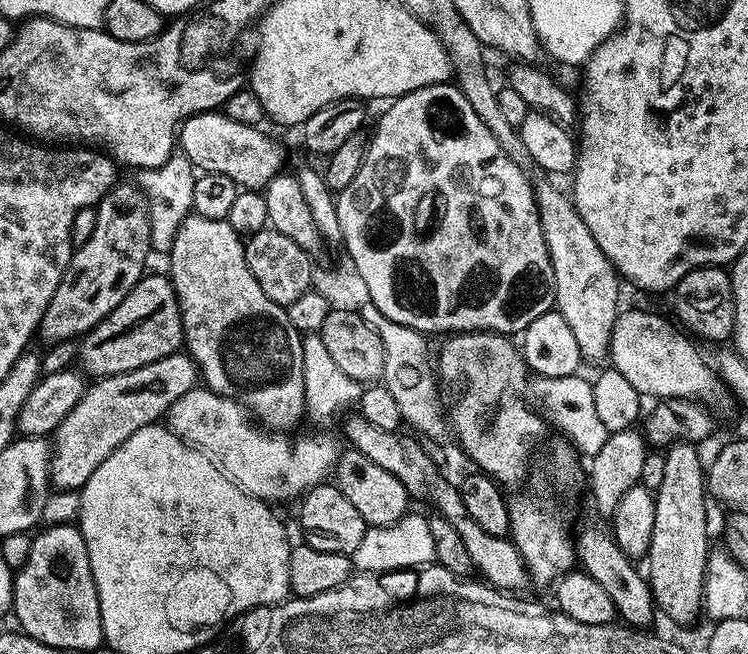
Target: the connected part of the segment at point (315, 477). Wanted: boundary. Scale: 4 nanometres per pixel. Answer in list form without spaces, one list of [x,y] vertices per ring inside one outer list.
[[[204,386],[191,388],[175,400],[166,413],[166,424],[178,439],[204,453],[247,496],[268,506],[303,497],[316,485],[325,483],[342,456],[334,437],[304,436],[291,444],[284,437],[287,435],[257,423],[243,404]]]

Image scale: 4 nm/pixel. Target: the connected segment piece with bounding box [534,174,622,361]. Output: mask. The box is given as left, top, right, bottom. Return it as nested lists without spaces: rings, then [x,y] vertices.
[[[540,174],[536,184],[534,180],[534,195],[540,225],[544,231],[548,253],[551,254],[552,265],[556,274],[555,307],[566,318],[570,330],[574,330],[574,338],[578,338],[580,355],[585,361],[600,360],[609,355],[612,346],[612,331],[616,325],[616,317],[621,311],[620,284],[621,277],[606,254],[594,240],[590,226],[578,214],[575,199],[568,196],[560,188],[555,188],[549,177]]]

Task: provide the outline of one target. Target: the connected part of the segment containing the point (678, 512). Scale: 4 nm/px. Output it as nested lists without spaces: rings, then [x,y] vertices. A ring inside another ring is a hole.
[[[681,442],[671,445],[671,447],[663,453],[665,476],[660,487],[655,489],[654,492],[656,509],[654,510],[653,538],[646,555],[646,563],[648,562],[649,568],[647,568],[646,576],[652,585],[652,598],[656,602],[657,609],[659,609],[663,615],[665,612],[665,614],[676,624],[688,624],[696,615],[701,615],[702,605],[705,603],[705,576],[708,575],[709,569],[710,549],[708,550],[708,504],[704,501],[704,492],[706,493],[706,468],[705,465],[700,465],[700,456],[696,453],[696,448],[697,445],[695,443]]]

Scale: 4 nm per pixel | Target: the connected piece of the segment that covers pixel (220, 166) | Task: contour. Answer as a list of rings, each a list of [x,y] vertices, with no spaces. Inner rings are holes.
[[[223,111],[199,112],[178,129],[178,144],[192,167],[201,173],[213,172],[234,178],[244,190],[260,190],[281,175],[284,152],[259,127],[231,120]]]

